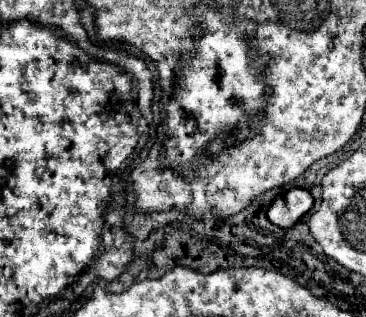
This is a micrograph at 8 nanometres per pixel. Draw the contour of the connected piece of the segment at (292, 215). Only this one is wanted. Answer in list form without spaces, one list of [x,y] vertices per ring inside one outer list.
[[[292,188],[290,192],[286,192],[284,196],[278,196],[274,200],[266,214],[268,214],[268,220],[272,224],[276,224],[278,228],[292,228],[312,208],[312,204],[314,204],[314,200],[312,200],[310,192]]]

